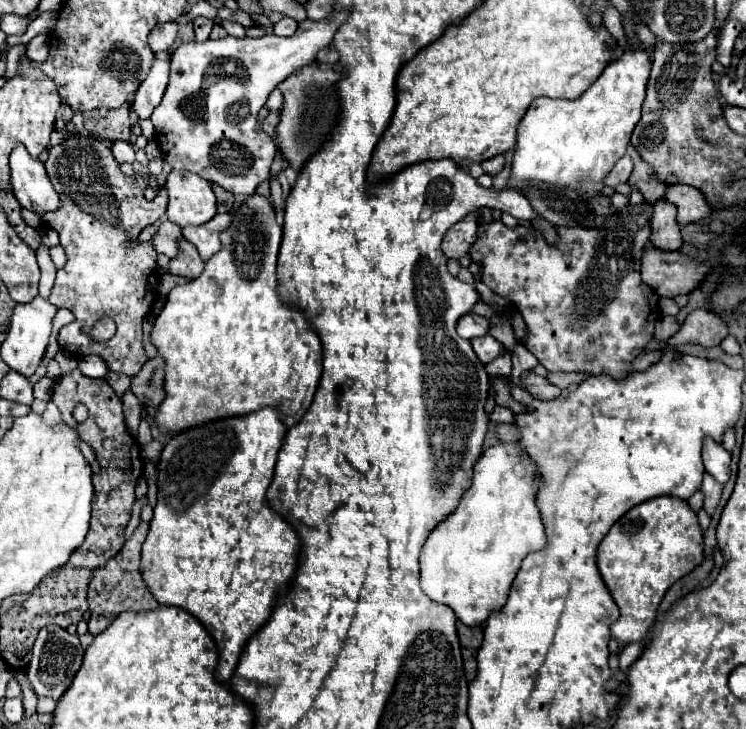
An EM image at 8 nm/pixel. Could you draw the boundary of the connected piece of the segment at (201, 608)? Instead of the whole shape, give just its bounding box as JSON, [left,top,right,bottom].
[141,407,301,683]

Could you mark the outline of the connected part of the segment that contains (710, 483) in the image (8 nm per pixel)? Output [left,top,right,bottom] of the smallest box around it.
[701,473,723,515]

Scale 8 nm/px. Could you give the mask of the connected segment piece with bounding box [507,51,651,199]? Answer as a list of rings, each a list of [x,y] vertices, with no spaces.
[[[629,51],[623,53],[619,61],[607,65],[601,77],[579,99],[575,101],[561,101],[551,97],[535,99],[517,129],[517,145],[515,145],[507,187],[525,195],[527,187],[553,183],[559,189],[565,187],[575,189],[575,193],[583,199],[593,199],[595,195],[599,195],[601,189],[605,187],[603,179],[607,171],[611,171],[615,161],[625,155],[631,131],[641,119],[641,103],[645,99],[645,85],[649,79],[649,71],[651,71],[649,55],[645,51]]]

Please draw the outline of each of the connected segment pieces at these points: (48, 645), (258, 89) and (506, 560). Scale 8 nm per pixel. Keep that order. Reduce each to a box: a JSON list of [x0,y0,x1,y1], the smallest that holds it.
[[27,625,83,699],[151,19,339,197],[421,443,545,625]]

